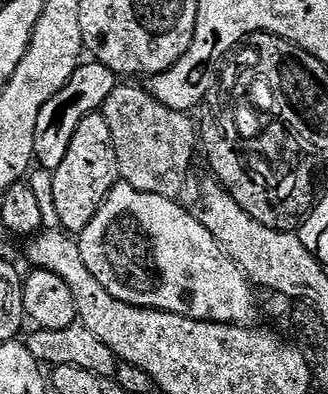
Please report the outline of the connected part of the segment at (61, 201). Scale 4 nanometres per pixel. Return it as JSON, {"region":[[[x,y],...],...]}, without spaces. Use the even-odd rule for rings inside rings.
{"region":[[[101,112],[88,114],[72,134],[72,146],[64,154],[64,162],[56,166],[52,178],[52,195],[56,201],[58,228],[67,234],[80,234],[96,218],[96,210],[108,198],[115,184],[119,183],[116,146],[112,146],[112,130]]]}

